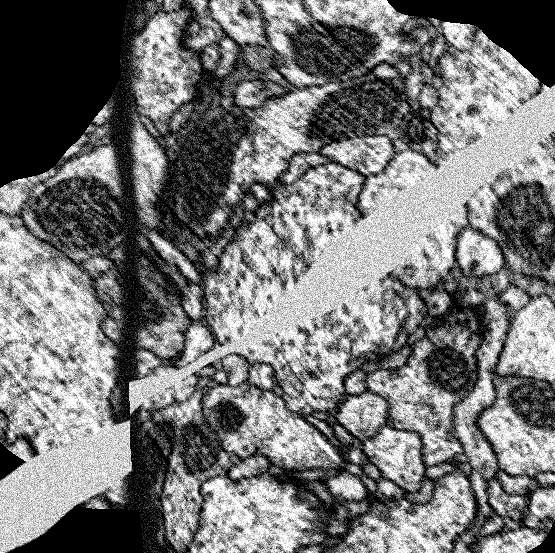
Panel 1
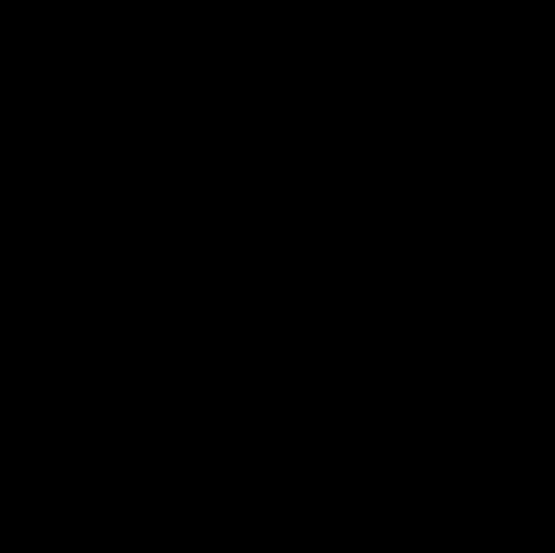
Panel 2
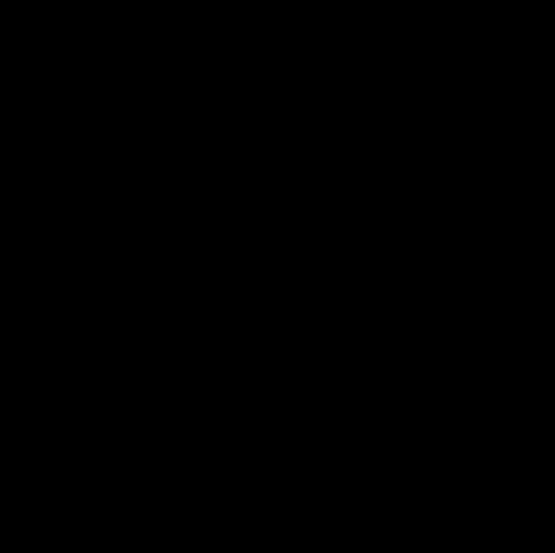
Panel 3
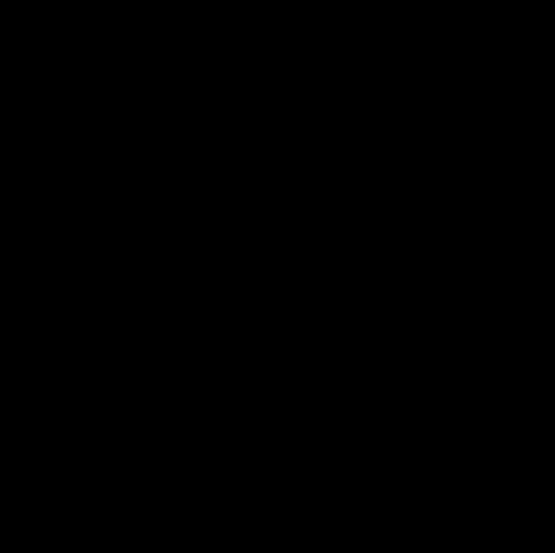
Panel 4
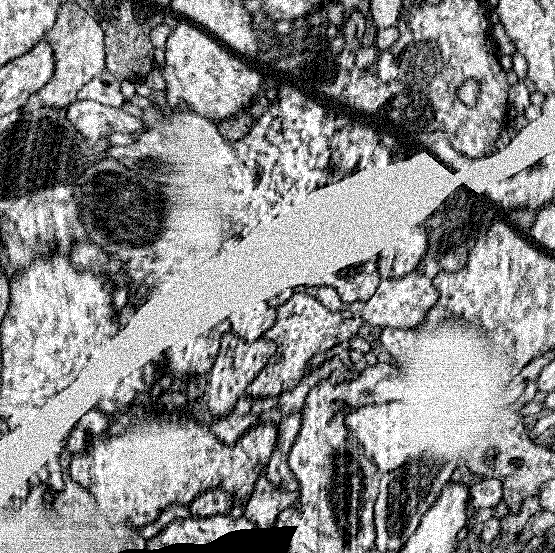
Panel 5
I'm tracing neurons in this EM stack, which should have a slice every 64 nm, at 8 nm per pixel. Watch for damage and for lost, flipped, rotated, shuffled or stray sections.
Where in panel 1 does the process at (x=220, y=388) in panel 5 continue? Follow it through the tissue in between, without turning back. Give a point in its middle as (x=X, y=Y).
(x=393, y=453)

